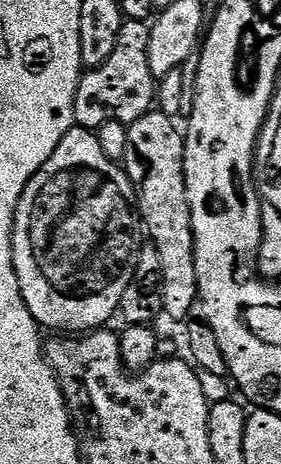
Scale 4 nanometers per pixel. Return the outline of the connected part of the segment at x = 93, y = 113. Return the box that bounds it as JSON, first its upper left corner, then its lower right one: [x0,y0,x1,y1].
[74,19,156,132]

